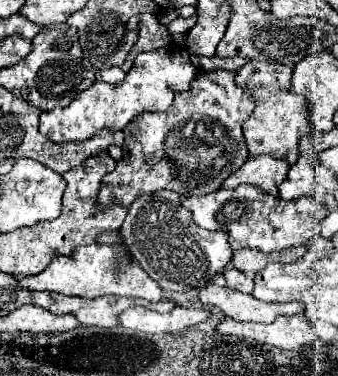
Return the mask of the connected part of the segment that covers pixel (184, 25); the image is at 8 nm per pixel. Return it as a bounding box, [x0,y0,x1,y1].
[169,17,195,33]

